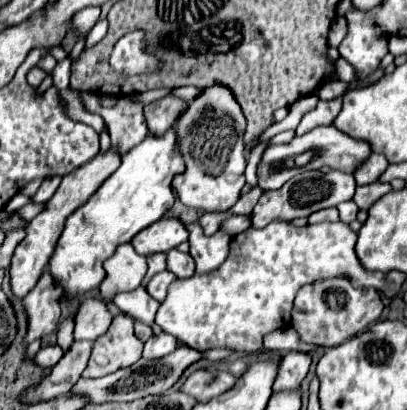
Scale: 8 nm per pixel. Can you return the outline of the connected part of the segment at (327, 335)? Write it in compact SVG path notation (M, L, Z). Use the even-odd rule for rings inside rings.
M334 276L316 280L298 290L292 306L292 328L304 344L316 342L316 346L338 346L376 322L382 310L384 304L374 288L356 288L348 278Z

